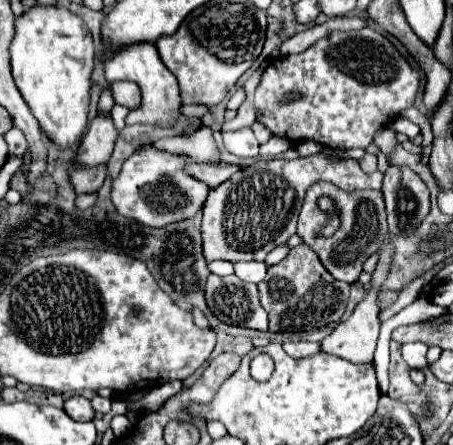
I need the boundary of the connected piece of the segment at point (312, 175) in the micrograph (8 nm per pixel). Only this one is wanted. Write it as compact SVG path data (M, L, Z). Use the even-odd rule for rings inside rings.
M321 153L303 159L269 159L243 167L231 179L211 189L203 207L203 253L207 261L225 259L237 261L263 261L277 245L285 245L297 231L297 215L303 195L311 183L327 181L343 191L381 189L383 175L379 171L367 175L361 171L357 159L329 161Z

